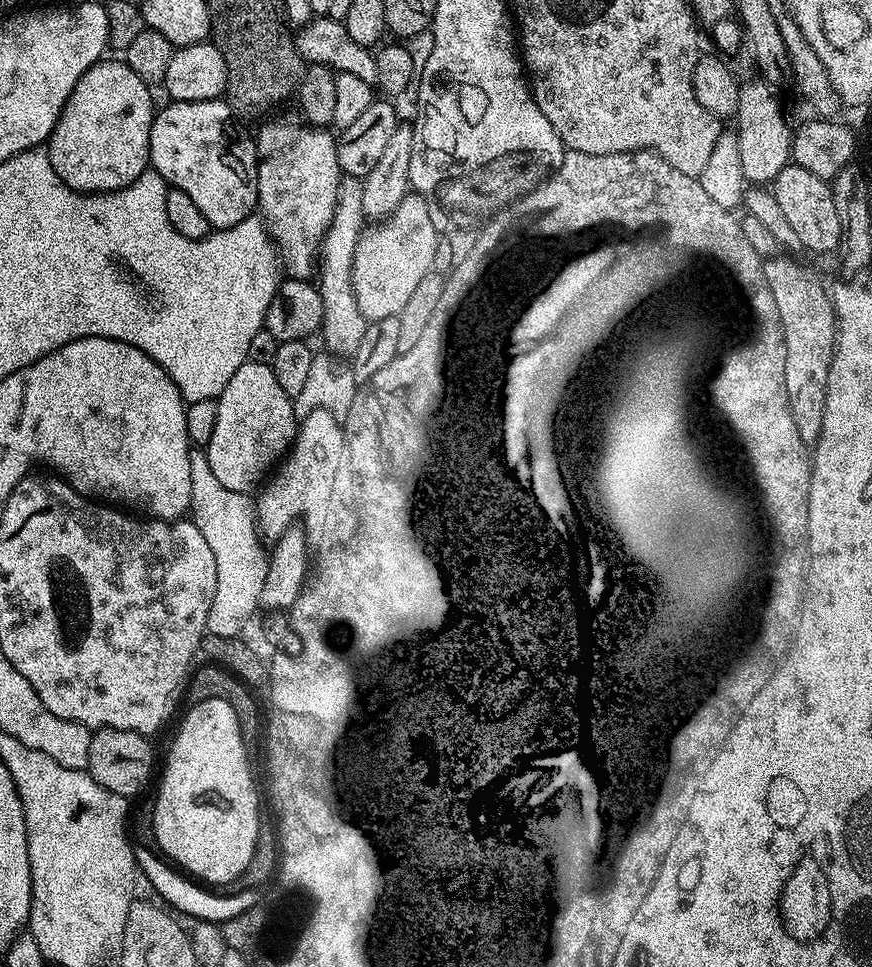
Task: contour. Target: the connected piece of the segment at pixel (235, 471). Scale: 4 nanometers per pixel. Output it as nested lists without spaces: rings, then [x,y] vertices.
[[[245,362],[234,370],[234,378],[226,382],[216,400],[217,422],[206,445],[210,470],[226,490],[251,493],[291,449],[298,431],[292,402],[293,397],[278,386],[271,364]]]

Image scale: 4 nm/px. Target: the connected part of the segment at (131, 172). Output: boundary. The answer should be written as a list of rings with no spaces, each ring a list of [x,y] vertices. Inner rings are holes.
[[[101,58],[82,78],[70,94],[52,135],[46,141],[46,151],[57,177],[76,192],[117,192],[130,186],[150,168],[150,126],[154,115],[153,89],[123,59]]]

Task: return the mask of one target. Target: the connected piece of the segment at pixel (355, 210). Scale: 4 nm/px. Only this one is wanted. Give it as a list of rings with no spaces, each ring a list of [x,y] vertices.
[[[348,178],[343,181],[340,189],[340,200],[336,203],[336,213],[328,233],[324,235],[322,245],[322,267],[319,269],[320,280],[318,287],[324,303],[324,315],[329,325],[336,324],[335,355],[340,358],[351,358],[362,343],[366,334],[365,320],[362,310],[358,310],[358,302],[354,299],[354,286],[352,285],[352,267],[354,266],[354,246],[358,246],[358,238],[365,227],[366,217],[362,210],[362,187],[355,179]]]

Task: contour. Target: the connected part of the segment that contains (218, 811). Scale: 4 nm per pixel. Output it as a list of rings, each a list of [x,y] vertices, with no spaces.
[[[210,698],[206,702],[192,704],[189,709],[172,740],[168,761],[164,764],[164,777],[160,780],[156,805],[152,808],[152,832],[156,835],[155,847],[173,865],[191,874],[197,881],[209,880],[216,886],[222,886],[238,878],[252,861],[258,838],[258,814],[262,811],[260,798],[254,771],[248,765],[248,752],[244,749],[246,737],[240,730],[234,706],[222,698]]]

